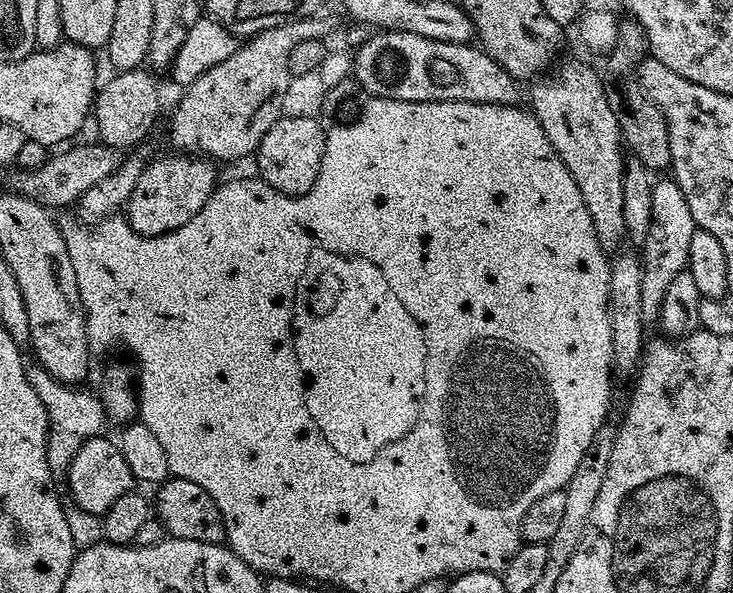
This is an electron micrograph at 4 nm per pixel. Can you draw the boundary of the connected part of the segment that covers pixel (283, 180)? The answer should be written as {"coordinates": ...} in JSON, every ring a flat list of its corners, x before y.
{"coordinates":[[286,115,281,116,278,122,274,122,274,126,270,126,270,130,266,130,266,138,262,138,262,142,256,147,256,151,254,153,254,161,256,160,257,166,260,167,260,172,258,172,259,179,265,180,265,182,267,182,274,190,278,190,287,196,301,196,302,194,309,192,309,190,314,186,314,182,318,178,320,167,322,166,322,154,324,153,324,137,326,135,326,128,325,125,322,126,320,123,321,121,314,117,292,117]]}

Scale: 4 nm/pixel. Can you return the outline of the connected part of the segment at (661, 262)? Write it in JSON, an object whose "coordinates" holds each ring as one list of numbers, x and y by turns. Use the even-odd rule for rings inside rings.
{"coordinates":[[657,179,653,186,653,211,649,234,642,247,642,294,646,298,659,298,666,294,670,282,688,266,690,238,694,238,697,226,690,214,686,194,676,185,675,179]]}

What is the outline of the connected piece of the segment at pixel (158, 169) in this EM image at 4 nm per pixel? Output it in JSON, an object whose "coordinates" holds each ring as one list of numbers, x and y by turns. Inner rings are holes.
{"coordinates":[[187,153,171,155,145,165,138,185,128,199,126,219,140,236,164,236,185,225,201,212,218,186,217,165,211,159]]}

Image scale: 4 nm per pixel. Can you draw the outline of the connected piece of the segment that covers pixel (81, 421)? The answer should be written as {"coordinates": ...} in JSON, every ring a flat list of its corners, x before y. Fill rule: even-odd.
{"coordinates":[[37,364,27,367,27,381,47,408,47,464,53,475,65,475,78,450,85,442,101,433,100,428,106,422,103,403,97,395,95,397,86,391,86,388,66,385,54,379,44,367]]}

